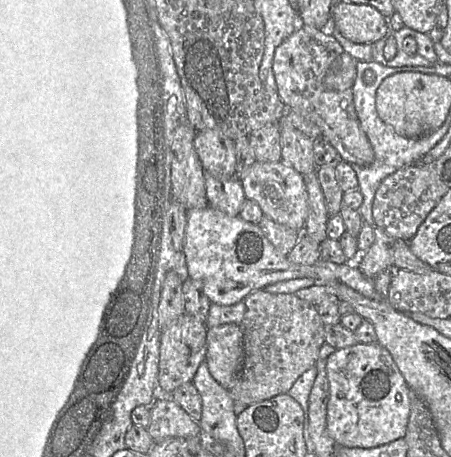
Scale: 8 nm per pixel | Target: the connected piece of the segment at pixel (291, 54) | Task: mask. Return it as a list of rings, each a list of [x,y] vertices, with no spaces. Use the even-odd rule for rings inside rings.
[[[299,22],[298,28],[275,50],[273,72],[277,93],[287,110],[292,110],[316,124],[321,135],[336,149],[341,160],[350,164],[368,166],[374,161],[373,148],[361,129],[352,89],[328,90],[323,83],[332,63],[344,51],[327,29],[316,29]]]

